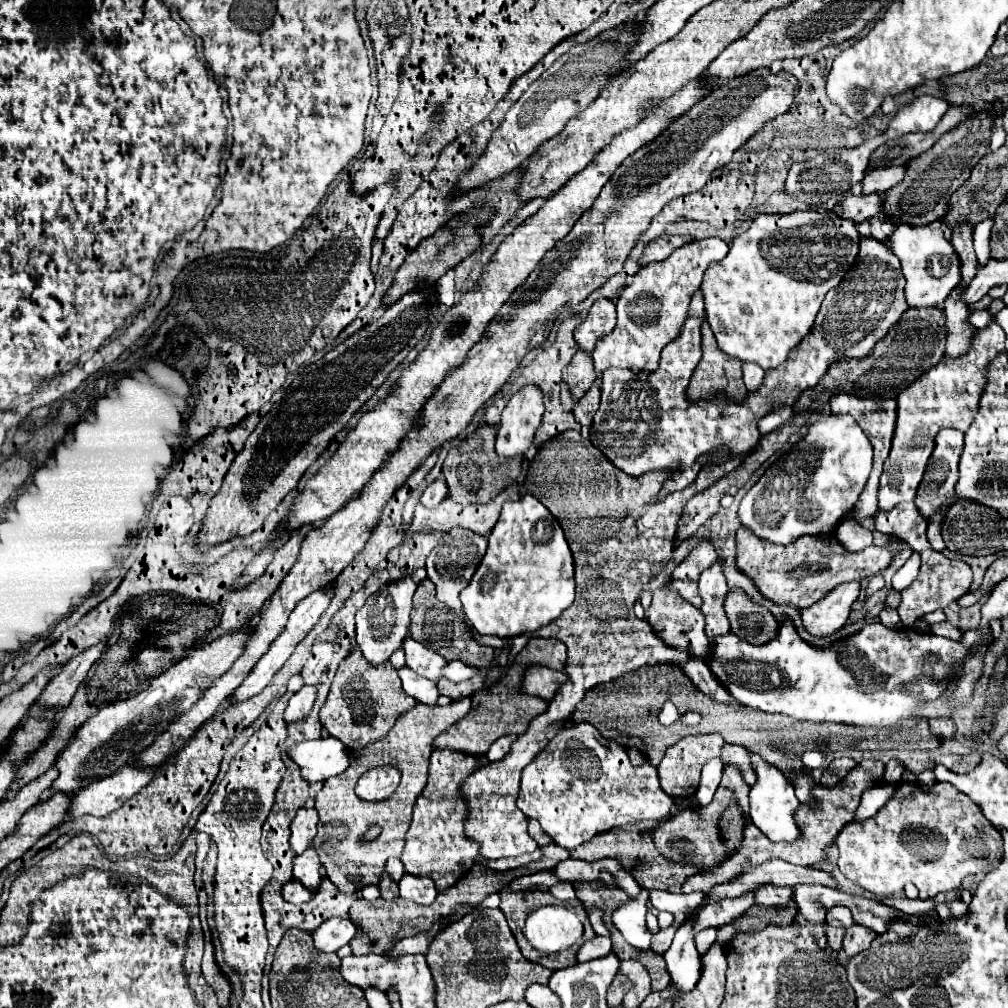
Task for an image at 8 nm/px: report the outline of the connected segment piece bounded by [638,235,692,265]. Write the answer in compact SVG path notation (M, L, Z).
M664 235L664 237L658 237L654 241L650 241L642 253L642 257L638 259L640 265L648 265L648 263L654 263L654 261L664 261L674 249L678 249L680 245L692 241L690 237L684 237L684 235Z

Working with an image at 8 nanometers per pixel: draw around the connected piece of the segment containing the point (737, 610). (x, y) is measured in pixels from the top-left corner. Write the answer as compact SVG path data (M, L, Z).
M742 589L728 591L724 607L726 607L728 619L732 623L732 633L736 633L736 635L746 635L746 633L764 635L764 641L776 639L778 623L774 621L770 611L760 607L752 599L748 599L748 595Z

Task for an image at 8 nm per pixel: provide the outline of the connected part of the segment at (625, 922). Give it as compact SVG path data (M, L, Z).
M646 891L622 903L612 913L612 923L633 947L649 950L653 936L646 931L644 917L646 917Z

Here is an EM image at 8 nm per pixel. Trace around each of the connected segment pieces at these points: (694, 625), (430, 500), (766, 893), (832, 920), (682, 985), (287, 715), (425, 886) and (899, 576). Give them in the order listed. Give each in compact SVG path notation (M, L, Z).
M668 581L654 591L652 607L648 609L646 619L654 627L654 631L658 633L658 637L662 641L666 641L666 645L672 645L674 649L680 649L680 651L688 651L688 653L698 655L702 659L708 657L708 653L710 653L710 641L708 641L706 633L704 633L704 615L692 603L684 601L678 593L672 593L668 589Z
M440 475L434 483L430 483L428 487L426 487L426 491L422 493L422 503L426 505L426 507L434 507L434 505L438 505L442 499L446 499L446 495L448 495L448 485L446 485L446 481L444 481L444 477Z
M764 885L764 887L756 887L752 893L754 893L754 901L764 907L784 907L792 899L792 889L788 887Z
M844 905L832 907L832 909L826 913L826 923L832 925L832 927L848 927L848 925L852 925L850 909L844 907Z
M692 913L688 921L678 929L670 949L662 955L666 963L666 971L670 975L670 985L674 985L678 993L686 993L688 989L694 989L696 981L700 981L700 969L702 969L700 953L696 951L692 937L694 919L696 913Z
M304 685L298 693L294 693L294 695L290 697L288 707L286 707L286 711L284 711L284 721L286 721L286 723L294 723L294 721L304 719L304 717L312 711L314 699L316 699L316 687Z
M404 875L400 879L400 895L408 901L414 901L418 905L429 906L436 899L436 887L430 877L414 877L414 875Z
M912 553L912 557L904 563L904 567L894 573L894 577L892 577L892 587L894 587L896 591L906 589L906 587L916 579L918 569L920 569L920 555L918 555L918 553Z

